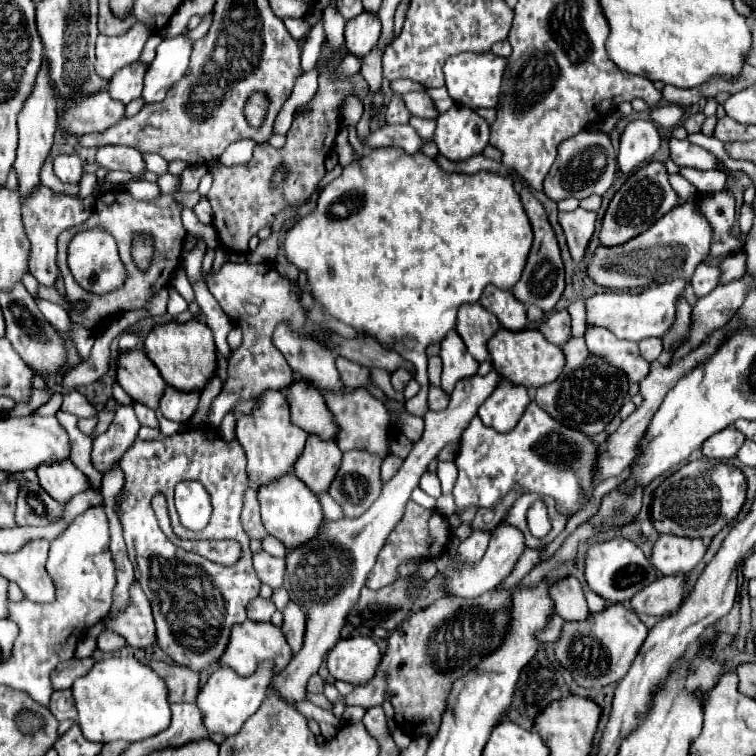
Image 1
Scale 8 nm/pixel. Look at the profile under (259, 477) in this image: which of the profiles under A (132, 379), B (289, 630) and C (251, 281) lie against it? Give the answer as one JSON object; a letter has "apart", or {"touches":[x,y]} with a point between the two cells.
{"A":"apart","B":"apart","C":{"touches":[270,389]}}

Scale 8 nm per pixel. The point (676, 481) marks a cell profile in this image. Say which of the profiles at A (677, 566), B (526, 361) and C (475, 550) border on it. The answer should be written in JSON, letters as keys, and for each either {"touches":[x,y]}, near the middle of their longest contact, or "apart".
{"A":{"touches":[681,536]},"B":"apart","C":"apart"}

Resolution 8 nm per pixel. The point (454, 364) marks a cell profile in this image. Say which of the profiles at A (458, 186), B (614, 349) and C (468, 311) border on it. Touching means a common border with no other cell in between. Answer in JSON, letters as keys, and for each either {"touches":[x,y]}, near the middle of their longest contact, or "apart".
{"A":{"touches":[447,334]},"B":"apart","C":{"touches":[466,345]}}

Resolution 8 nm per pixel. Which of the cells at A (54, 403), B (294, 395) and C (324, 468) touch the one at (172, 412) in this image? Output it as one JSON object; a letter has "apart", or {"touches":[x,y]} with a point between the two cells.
{"A":"apart","B":"apart","C":"apart"}

